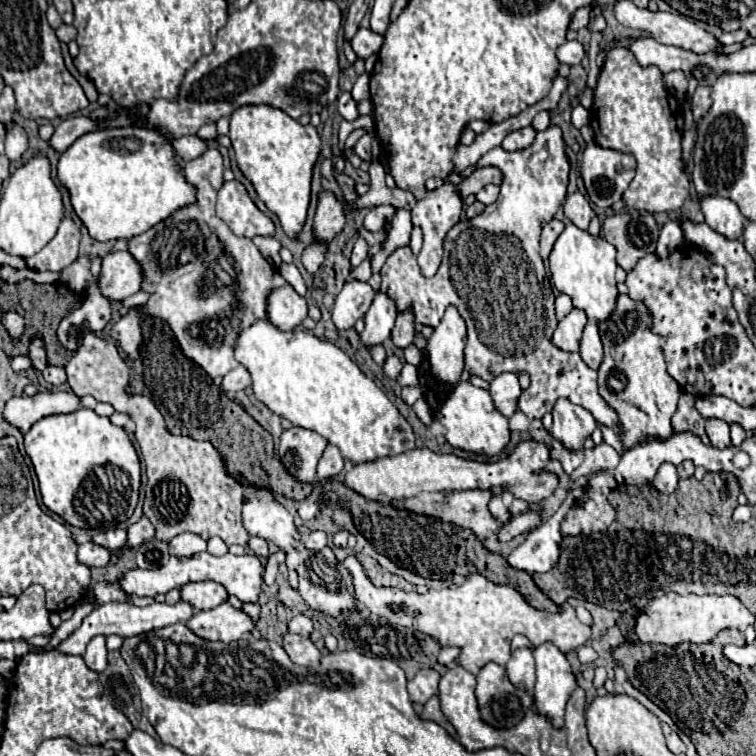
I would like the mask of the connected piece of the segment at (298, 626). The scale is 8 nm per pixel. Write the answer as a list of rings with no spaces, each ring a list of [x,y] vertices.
[[[296,614],[296,616],[290,620],[288,628],[290,628],[292,632],[300,634],[300,636],[310,636],[310,632],[312,632],[312,620],[310,620],[308,616],[304,616],[304,614]]]

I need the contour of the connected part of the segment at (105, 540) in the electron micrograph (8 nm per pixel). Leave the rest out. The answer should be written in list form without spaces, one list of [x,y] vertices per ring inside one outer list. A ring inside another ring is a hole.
[[[121,528],[108,529],[108,531],[96,534],[92,540],[108,550],[118,550],[118,548],[126,546],[126,530]]]

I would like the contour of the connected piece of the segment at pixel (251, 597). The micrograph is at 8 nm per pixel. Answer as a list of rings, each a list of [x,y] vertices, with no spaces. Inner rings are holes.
[[[208,552],[194,554],[190,558],[176,558],[170,556],[168,564],[158,568],[158,570],[130,570],[124,574],[118,582],[126,594],[136,594],[136,596],[154,596],[154,594],[166,594],[172,588],[180,588],[186,582],[200,582],[200,580],[212,580],[218,582],[226,588],[228,594],[234,594],[242,602],[258,602],[260,594],[260,584],[262,584],[262,572],[264,566],[260,564],[256,554],[244,554],[244,556],[234,556],[234,554],[224,554],[224,556],[212,556]]]

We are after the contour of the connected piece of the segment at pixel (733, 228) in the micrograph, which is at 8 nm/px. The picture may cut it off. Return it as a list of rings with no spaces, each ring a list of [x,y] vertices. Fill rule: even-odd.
[[[702,196],[700,198],[702,212],[706,216],[706,224],[720,232],[726,238],[740,238],[744,230],[746,218],[742,216],[738,204],[734,200],[726,200],[724,196]]]

